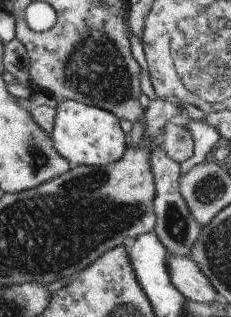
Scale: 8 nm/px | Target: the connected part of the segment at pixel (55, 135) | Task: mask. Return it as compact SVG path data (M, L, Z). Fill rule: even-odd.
M64 100L55 107L50 138L54 150L66 160L69 169L76 166L104 167L118 163L127 148L119 119L109 111L92 107L74 100Z

